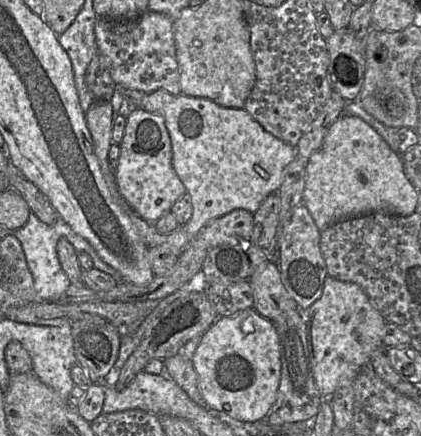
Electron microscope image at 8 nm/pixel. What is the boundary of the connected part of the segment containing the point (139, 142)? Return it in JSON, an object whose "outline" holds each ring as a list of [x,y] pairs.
{"outline":[[[135,108],[126,119],[116,168],[117,186],[135,212],[154,224],[170,211],[172,205],[186,193],[186,188],[173,167],[171,139],[164,118],[142,108]]]}

